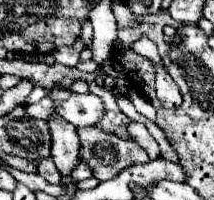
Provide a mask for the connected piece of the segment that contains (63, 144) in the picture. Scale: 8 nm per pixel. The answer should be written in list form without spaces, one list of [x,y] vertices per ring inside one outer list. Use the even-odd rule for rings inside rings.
[[[53,115],[49,119],[49,129],[51,129],[51,157],[61,177],[67,177],[79,163],[81,143],[77,129],[59,115]]]

